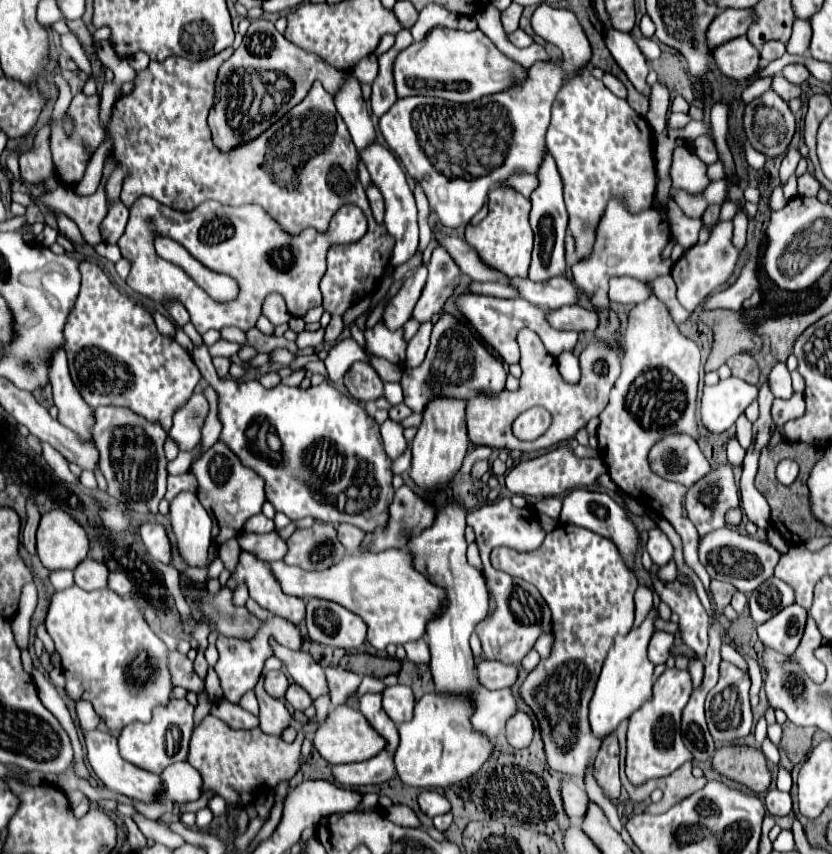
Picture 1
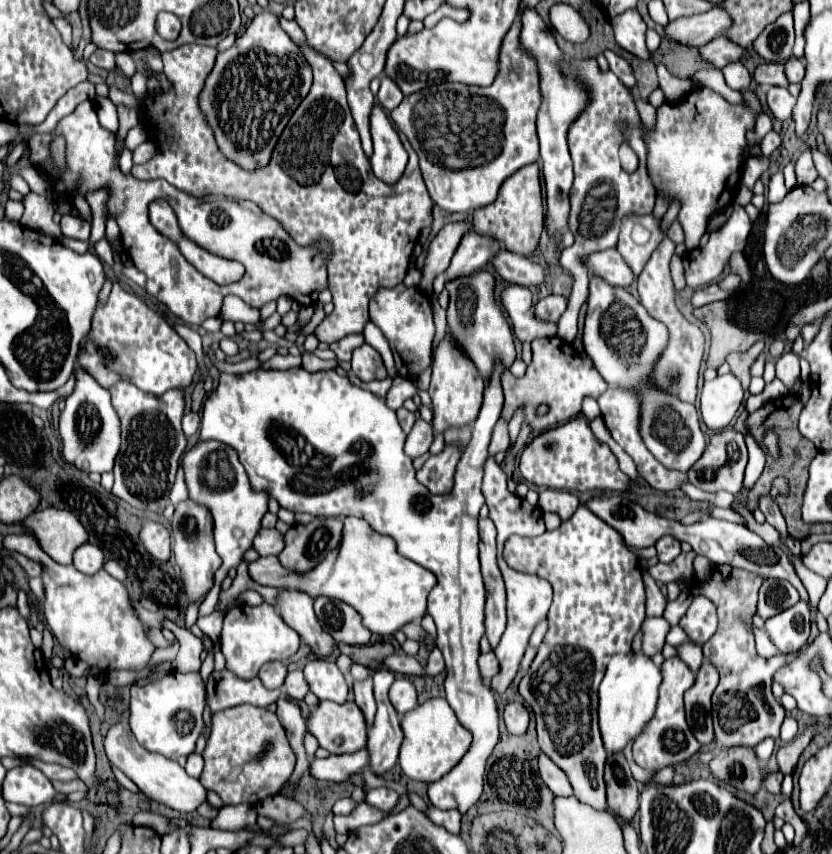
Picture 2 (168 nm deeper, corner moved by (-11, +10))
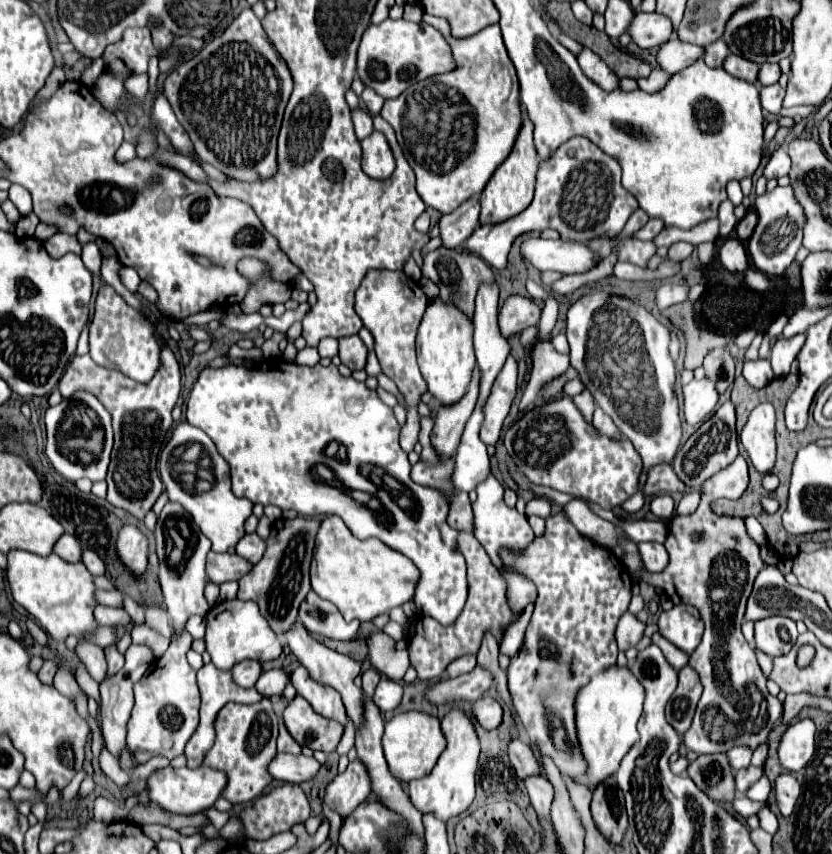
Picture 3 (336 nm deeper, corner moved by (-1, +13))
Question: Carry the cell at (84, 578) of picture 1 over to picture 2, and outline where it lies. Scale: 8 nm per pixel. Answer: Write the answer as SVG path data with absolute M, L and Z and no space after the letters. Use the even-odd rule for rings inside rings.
M89 542L81 544L73 554L73 566L83 574L93 574L93 572L101 570L103 560L105 560L105 556L103 556L101 548L97 548L97 546L89 544Z

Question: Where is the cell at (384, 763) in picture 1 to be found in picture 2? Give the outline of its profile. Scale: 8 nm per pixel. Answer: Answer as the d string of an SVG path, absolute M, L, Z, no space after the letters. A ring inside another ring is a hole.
M359 750L353 754L339 754L339 756L329 756L325 760L313 758L309 764L309 774L315 780L329 780L329 782L343 782L351 774L359 774L363 766L367 766L367 752Z

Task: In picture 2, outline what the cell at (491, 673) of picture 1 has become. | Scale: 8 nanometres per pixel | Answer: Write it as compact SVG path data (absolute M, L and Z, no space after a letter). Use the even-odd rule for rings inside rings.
M493 652L481 654L477 664L479 664L479 672L481 672L483 680L489 680L489 678L493 678L497 674L497 658L495 658Z

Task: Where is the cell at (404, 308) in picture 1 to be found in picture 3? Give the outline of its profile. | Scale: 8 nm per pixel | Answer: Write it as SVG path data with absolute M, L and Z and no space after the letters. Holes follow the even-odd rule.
M473 197L459 205L453 213L447 213L439 219L439 231L441 241L445 249L457 249L467 235L473 233L473 229L479 225L479 199Z

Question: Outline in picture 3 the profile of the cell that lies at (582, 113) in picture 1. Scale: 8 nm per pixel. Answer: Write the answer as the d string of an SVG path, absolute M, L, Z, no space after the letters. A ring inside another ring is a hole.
M573 137L567 143L563 143L549 161L541 163L537 171L535 199L523 213L497 225L477 227L461 247L467 253L479 255L489 265L503 269L507 265L507 253L513 241L527 231L555 229L559 231L563 241L577 241L577 243L589 243L591 239L597 237L613 239L621 233L629 215L637 207L639 207L637 199L631 193L627 193L621 185L619 161L603 153L587 137ZM569 193L575 193L577 197L573 197L571 199L573 203L569 203L567 207L565 199ZM567 209L571 209L573 213L567 213Z

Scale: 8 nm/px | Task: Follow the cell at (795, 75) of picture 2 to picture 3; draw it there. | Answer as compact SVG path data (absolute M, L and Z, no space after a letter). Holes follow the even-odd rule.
M763 63L759 69L759 85L773 85L781 77L781 67L777 63Z

